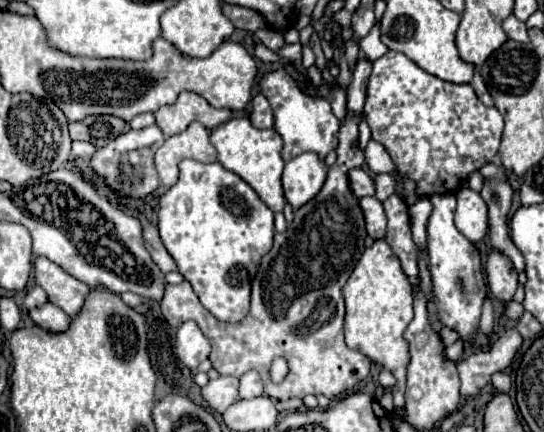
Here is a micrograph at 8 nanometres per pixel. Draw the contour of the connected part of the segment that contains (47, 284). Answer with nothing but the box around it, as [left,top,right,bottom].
[34,257,90,317]

